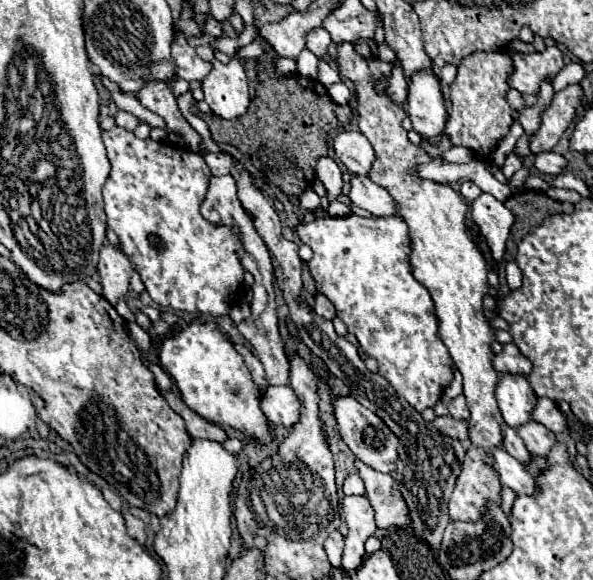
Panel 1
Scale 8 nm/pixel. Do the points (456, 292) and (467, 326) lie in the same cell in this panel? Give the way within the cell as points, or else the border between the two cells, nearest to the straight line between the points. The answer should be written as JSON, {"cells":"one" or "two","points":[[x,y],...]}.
{"cells":"one","points":[[463,309]]}

